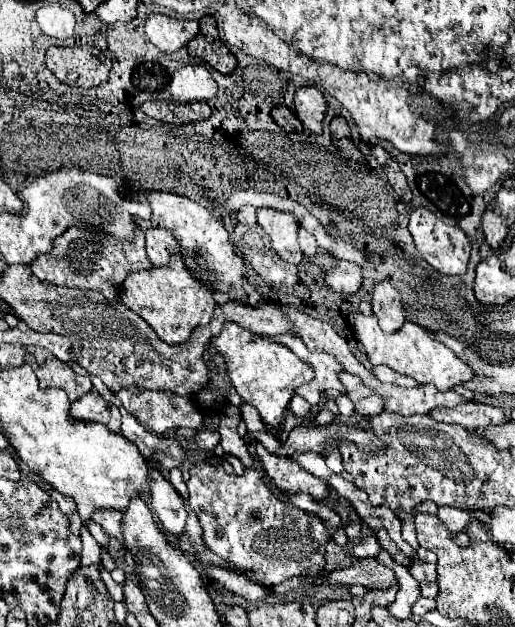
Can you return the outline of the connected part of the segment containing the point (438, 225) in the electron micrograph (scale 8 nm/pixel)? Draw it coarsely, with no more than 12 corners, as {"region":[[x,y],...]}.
{"region":[[413,209],[409,231],[423,259],[463,275],[471,243],[429,209]]}

